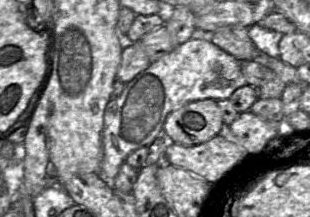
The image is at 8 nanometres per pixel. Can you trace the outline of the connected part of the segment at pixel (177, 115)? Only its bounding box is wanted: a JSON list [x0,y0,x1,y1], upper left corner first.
[163,99,223,146]

